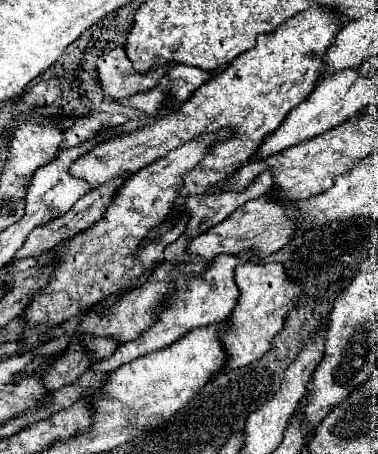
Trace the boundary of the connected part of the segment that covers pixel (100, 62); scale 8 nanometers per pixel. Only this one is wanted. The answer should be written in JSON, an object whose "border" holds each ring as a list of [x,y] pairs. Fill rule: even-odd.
{"border":[[[115,47],[107,49],[99,59],[97,59],[97,81],[101,83],[101,89],[111,95],[113,99],[129,97],[147,89],[153,89],[161,77],[171,69],[173,65],[149,71],[147,75],[135,73],[131,61],[125,57],[125,49]]]}

